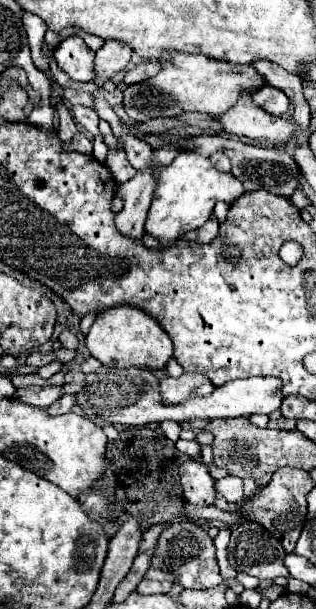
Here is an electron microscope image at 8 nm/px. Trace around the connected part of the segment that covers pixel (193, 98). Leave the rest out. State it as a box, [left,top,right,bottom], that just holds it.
[122,50,266,122]

